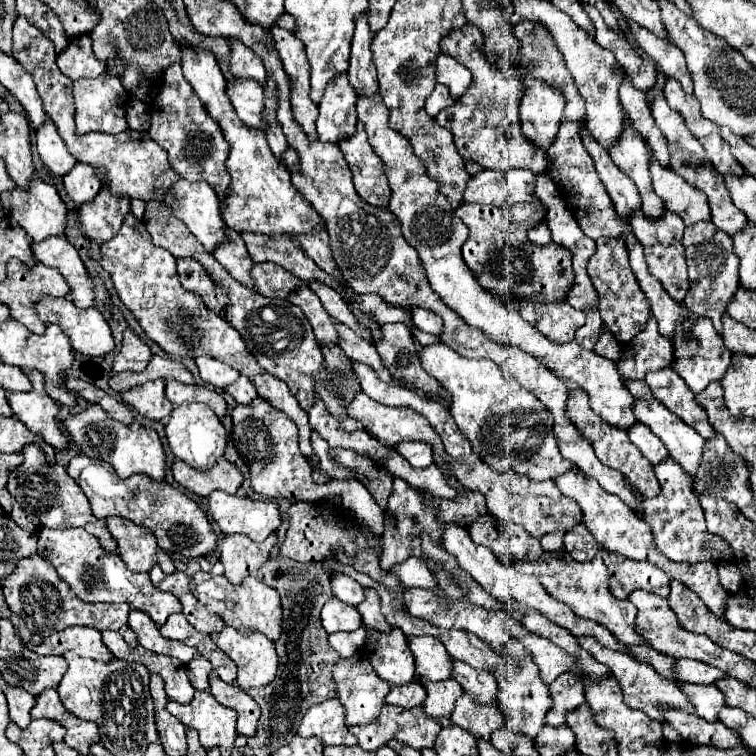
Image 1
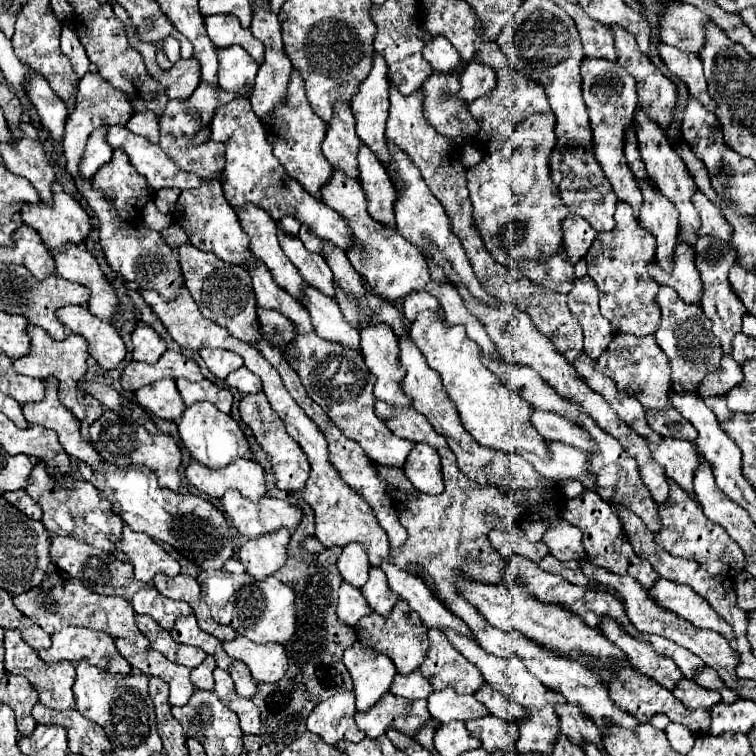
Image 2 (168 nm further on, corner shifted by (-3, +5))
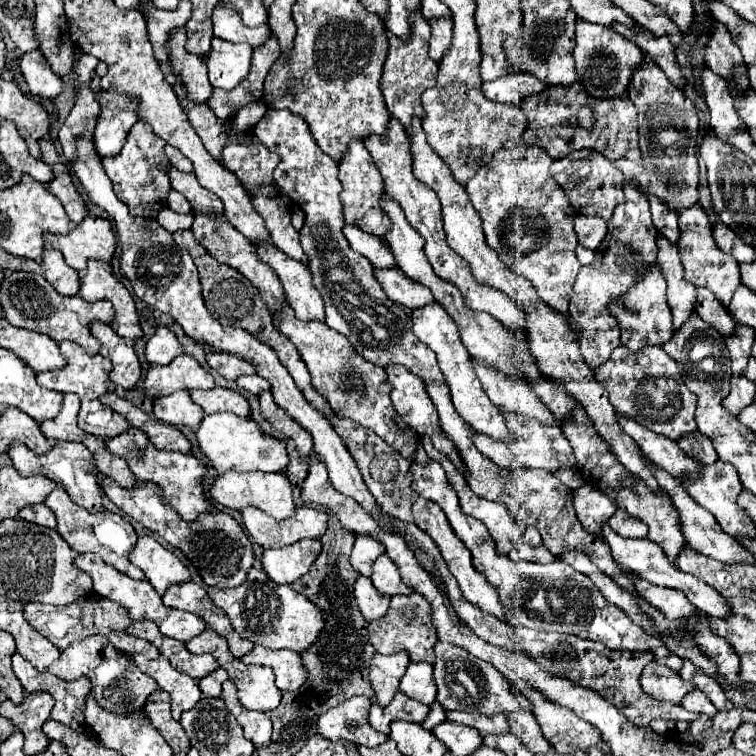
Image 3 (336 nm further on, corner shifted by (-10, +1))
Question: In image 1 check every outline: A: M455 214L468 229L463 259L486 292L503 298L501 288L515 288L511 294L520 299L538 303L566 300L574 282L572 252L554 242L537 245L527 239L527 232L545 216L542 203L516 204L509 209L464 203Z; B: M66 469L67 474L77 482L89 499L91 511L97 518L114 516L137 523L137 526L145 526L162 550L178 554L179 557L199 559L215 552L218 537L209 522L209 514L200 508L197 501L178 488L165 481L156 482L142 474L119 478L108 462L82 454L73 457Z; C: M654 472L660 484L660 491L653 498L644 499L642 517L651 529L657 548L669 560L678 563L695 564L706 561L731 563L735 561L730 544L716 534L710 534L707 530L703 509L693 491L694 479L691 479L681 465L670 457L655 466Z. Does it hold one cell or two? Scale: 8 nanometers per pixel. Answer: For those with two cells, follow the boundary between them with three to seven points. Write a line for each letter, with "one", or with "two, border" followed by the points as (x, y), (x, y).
A: one
B: one
C: one

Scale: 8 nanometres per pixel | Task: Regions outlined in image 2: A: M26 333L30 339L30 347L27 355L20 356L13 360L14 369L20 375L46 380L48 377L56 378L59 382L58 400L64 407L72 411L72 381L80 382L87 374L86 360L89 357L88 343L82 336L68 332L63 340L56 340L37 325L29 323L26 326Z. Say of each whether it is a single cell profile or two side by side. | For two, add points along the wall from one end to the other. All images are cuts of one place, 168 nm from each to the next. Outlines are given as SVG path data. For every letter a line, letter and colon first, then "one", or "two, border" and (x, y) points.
A: one

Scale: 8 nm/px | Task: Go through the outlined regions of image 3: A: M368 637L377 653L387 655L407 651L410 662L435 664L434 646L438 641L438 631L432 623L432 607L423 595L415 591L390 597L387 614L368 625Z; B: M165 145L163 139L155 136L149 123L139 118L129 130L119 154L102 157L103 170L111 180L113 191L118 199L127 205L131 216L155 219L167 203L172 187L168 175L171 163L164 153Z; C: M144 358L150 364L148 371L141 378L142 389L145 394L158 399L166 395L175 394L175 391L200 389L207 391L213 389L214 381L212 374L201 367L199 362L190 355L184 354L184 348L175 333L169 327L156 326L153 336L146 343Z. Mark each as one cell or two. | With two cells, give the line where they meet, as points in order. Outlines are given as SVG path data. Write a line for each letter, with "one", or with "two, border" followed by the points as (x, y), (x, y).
A: one
B: one
C: two, border (184, 354), (178, 354), (167, 364), (150, 364)

